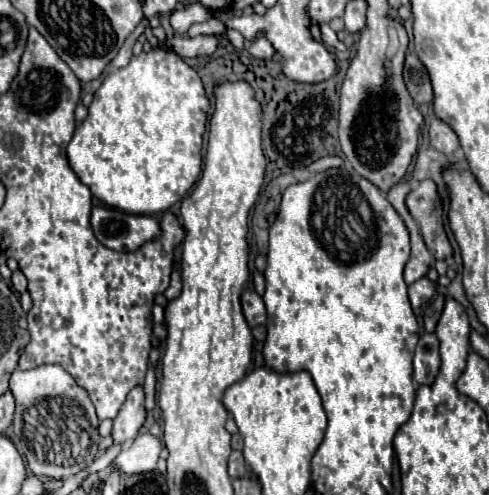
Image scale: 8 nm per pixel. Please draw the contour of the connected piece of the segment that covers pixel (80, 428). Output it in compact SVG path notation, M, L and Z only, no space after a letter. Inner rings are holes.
M44 364L32 370L16 368L10 376L10 392L16 398L12 426L18 448L36 476L68 478L94 462L100 442L98 416L88 392L60 364Z

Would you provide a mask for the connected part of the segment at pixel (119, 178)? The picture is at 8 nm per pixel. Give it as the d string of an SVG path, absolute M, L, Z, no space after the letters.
M152 48L134 56L128 66L112 70L96 90L88 118L76 128L68 144L68 162L74 174L106 206L130 214L156 214L180 202L202 170L202 134L210 102L200 76L172 50Z

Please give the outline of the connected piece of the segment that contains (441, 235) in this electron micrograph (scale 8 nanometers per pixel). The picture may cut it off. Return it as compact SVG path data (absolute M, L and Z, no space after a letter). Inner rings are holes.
M422 180L406 196L406 208L410 216L420 226L424 242L436 260L446 260L452 256L452 246L442 222L442 200L434 180Z

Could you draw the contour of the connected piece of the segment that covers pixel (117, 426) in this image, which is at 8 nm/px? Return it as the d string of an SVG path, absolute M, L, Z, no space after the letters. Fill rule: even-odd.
M134 388L128 394L122 410L114 418L114 430L112 430L114 444L128 444L128 442L132 442L136 438L136 434L140 432L144 420L146 420L144 392L142 392L142 388Z

